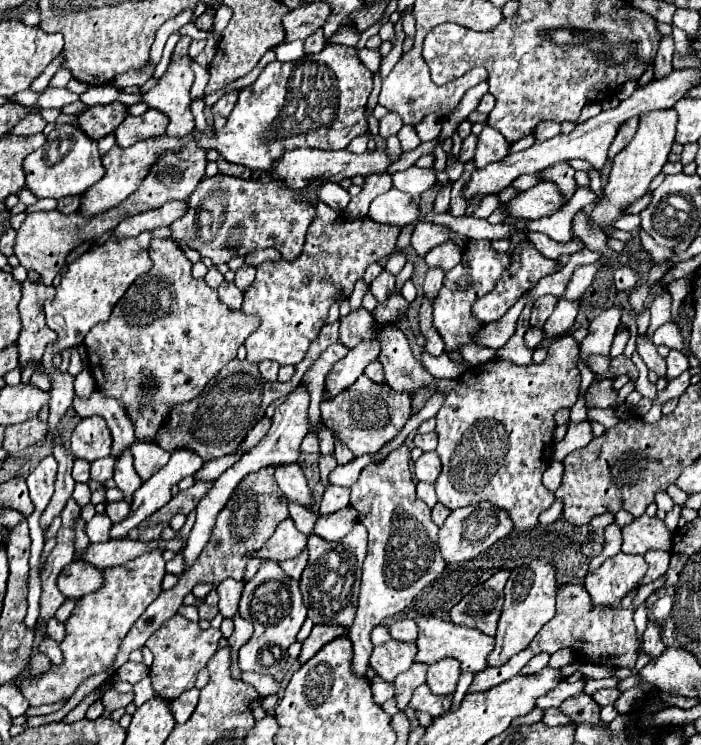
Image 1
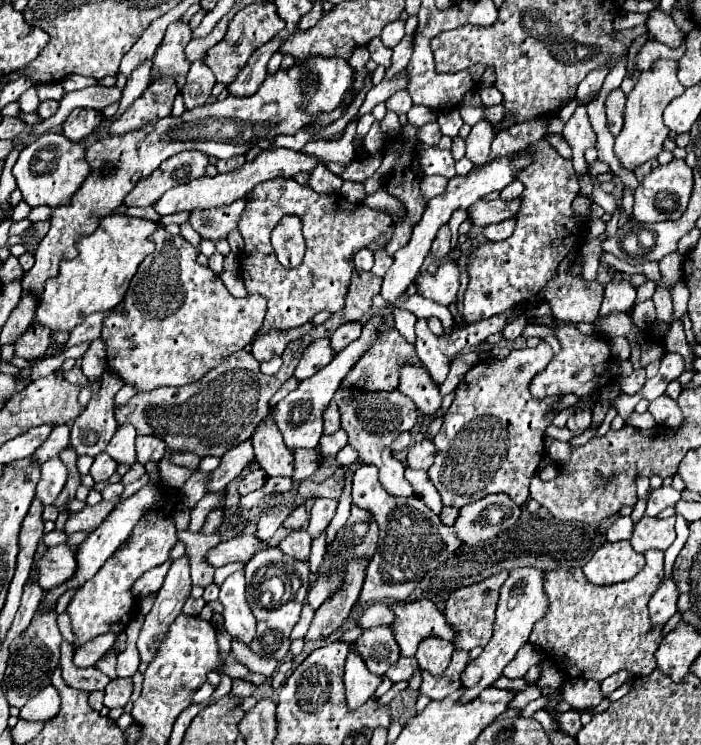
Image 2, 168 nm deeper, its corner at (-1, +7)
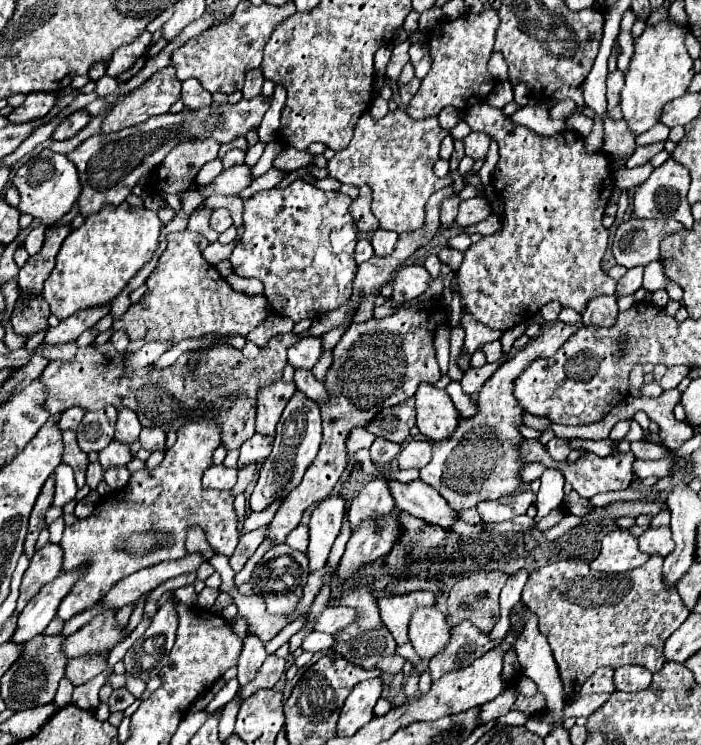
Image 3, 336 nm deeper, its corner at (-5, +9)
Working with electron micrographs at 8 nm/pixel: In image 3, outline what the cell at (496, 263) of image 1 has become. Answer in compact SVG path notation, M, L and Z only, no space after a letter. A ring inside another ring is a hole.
M403 265L393 277L393 301L405 301L421 295L433 277L423 265Z

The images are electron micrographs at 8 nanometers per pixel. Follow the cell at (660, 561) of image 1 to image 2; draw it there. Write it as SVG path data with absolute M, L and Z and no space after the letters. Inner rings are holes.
M647 551L645 553L645 567L637 573L637 577L633 577L631 581L625 583L617 583L617 585L593 585L591 581L587 581L587 577L583 575L581 569L551 569L551 571L543 571L543 591L549 599L549 607L545 617L541 617L531 631L529 643L535 647L541 647L543 655L547 659L551 659L567 677L575 679L595 679L595 681L603 681L605 677L625 669L629 673L639 675L649 675L657 663L655 663L655 651L659 647L659 643L663 641L663 627L665 625L653 625L649 619L649 611L647 611L647 603L649 597L657 591L659 581L663 579L663 551Z

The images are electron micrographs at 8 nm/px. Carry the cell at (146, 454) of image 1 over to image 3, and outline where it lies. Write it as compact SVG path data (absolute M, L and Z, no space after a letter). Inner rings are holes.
M149 427L149 429L143 429L141 431L141 447L147 449L147 451L163 451L165 447L165 431L161 431L159 427Z

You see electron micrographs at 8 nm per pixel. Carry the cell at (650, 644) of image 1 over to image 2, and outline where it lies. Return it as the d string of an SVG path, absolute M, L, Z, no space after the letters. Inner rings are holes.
M673 575L663 577L659 589L649 599L649 615L655 625L667 623L673 617L673 613L677 611L677 597L679 597L679 593L677 593L677 585L673 581Z

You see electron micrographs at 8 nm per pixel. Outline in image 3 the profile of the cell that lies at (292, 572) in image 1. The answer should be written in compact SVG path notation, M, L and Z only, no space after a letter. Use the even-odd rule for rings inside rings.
M297 525L285 539L285 545L289 545L291 549L297 551L307 551L307 543L309 543L309 527L307 525Z

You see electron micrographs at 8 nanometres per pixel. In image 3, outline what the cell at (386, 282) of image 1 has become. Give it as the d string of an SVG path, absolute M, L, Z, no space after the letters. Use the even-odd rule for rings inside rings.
M377 229L373 239L371 239L371 245L375 249L375 255L377 257L385 257L385 255L391 255L393 253L393 247L397 243L397 233L393 231L385 231L385 229Z

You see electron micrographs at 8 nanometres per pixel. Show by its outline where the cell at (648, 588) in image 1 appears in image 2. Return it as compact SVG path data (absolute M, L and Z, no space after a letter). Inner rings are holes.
M645 517L635 525L631 545L637 553L645 553L649 549L665 551L675 541L675 517L655 519Z

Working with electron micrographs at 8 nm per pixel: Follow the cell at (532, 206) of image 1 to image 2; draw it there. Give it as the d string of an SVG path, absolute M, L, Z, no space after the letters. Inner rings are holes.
M481 199L467 209L467 217L469 217L471 225L485 227L489 223L499 223L499 221L515 217L519 205L521 205L521 199L515 199L515 201L503 201L503 199L483 201Z

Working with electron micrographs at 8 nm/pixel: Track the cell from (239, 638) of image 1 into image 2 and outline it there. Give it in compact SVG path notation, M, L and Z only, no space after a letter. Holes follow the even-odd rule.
M235 679L231 691L235 691L237 697L243 697L243 699L245 699L245 697L251 697L251 695L255 693L255 689L257 689L255 683L247 683L247 681L243 681L243 679Z

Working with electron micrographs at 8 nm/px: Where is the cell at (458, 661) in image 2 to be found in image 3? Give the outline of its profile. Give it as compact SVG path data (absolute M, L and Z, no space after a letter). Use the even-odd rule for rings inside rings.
M469 621L459 623L451 629L451 641L445 647L445 651L429 661L431 679L437 681L441 675L453 669L471 665L477 657L485 655L497 643L499 641L489 641L489 637L481 633L477 627L473 627Z

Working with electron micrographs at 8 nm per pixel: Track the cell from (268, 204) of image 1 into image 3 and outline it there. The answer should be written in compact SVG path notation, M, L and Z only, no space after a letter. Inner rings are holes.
M215 209L209 217L209 223L211 223L211 229L215 229L217 233L223 233L225 229L231 227L231 215L227 209Z

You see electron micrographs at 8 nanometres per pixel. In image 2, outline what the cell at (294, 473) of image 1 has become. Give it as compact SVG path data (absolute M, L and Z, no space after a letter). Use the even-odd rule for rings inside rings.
M273 407L269 415L255 427L253 437L251 437L253 449L255 449L255 459L265 469L269 477L283 475L291 477L293 475L293 453L285 449L283 437L273 421Z

